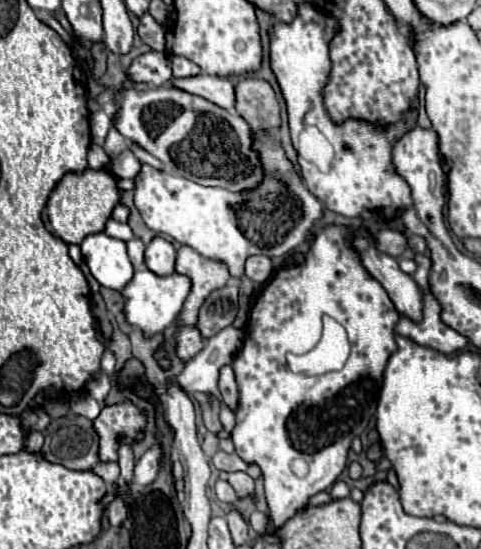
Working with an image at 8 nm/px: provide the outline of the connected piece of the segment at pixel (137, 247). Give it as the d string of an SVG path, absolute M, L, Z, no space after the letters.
M131 239L131 241L127 243L127 251L129 251L129 257L131 257L133 267L137 267L137 269L145 269L145 261L143 261L145 245L143 245L143 241L139 241L139 239Z

